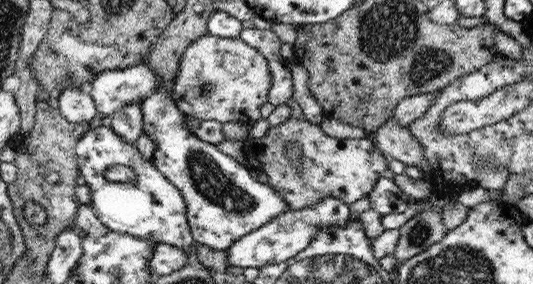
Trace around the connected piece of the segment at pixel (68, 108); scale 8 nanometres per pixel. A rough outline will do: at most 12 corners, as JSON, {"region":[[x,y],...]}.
{"region":[[74,85],[59,94],[62,116],[90,122],[97,113],[93,98]]}

